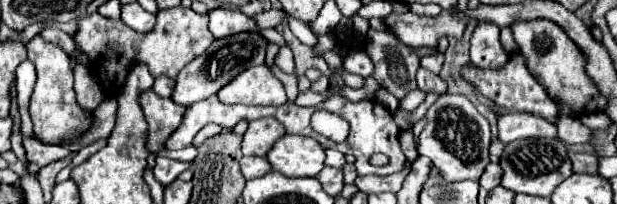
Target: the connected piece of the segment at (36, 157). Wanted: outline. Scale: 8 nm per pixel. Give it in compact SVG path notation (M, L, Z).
M26 137L24 139L24 147L26 147L26 157L30 163L38 163L40 167L52 163L52 161L58 161L58 159L64 159L68 157L72 151L68 147L62 147L62 145L48 145L48 143L42 143L42 141L36 141L34 137Z

